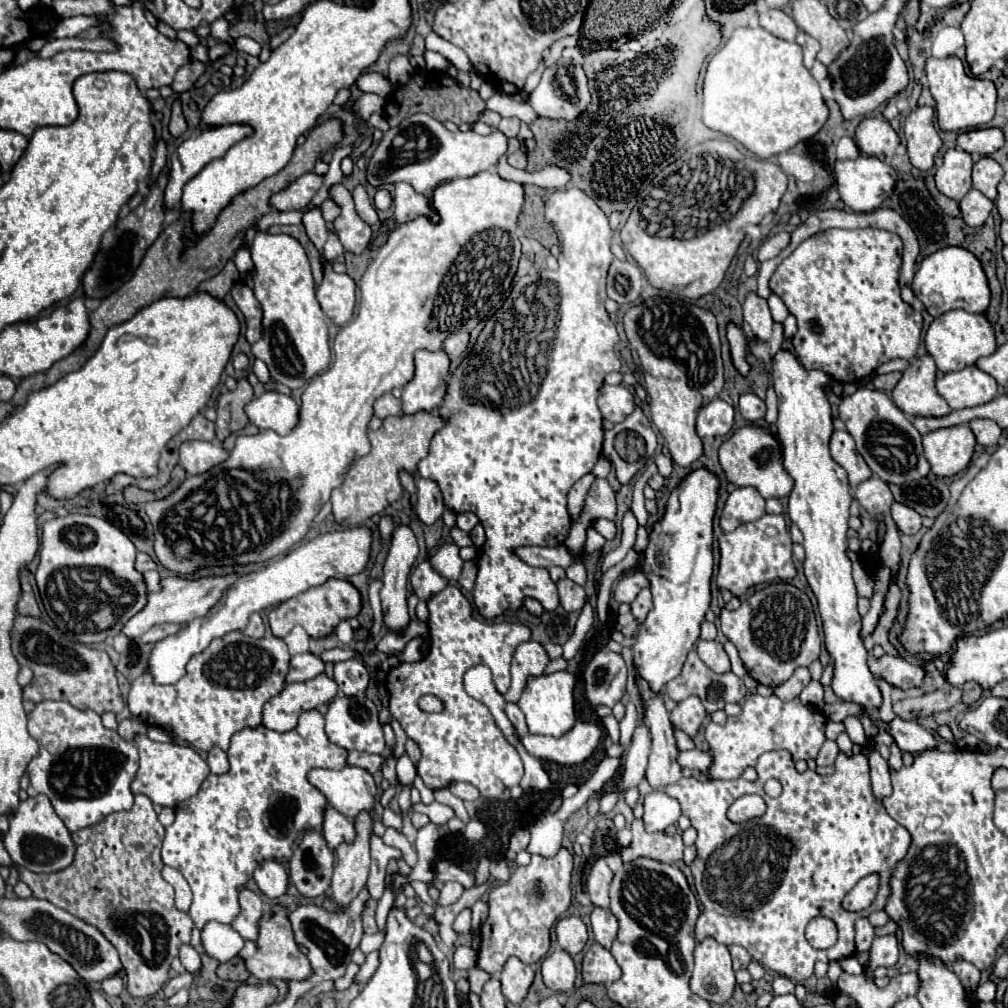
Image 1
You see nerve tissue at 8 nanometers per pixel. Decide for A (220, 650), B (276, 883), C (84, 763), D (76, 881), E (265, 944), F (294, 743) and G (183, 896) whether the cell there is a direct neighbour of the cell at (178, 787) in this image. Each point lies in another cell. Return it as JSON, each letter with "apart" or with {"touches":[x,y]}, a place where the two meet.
{"A":{"touches":[185,743]},"B":"apart","C":{"touches":[137,767]},"D":{"touches":[145,795]},"E":"apart","F":{"touches":[192,795]},"G":"apart"}

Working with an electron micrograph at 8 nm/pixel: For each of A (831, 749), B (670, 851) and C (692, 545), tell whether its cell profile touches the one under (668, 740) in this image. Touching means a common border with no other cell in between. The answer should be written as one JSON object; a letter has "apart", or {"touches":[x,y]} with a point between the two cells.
{"A":"apart","B":"apart","C":{"touches":[648,684]}}

